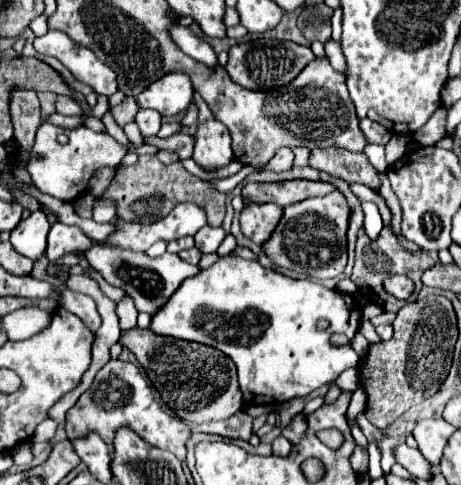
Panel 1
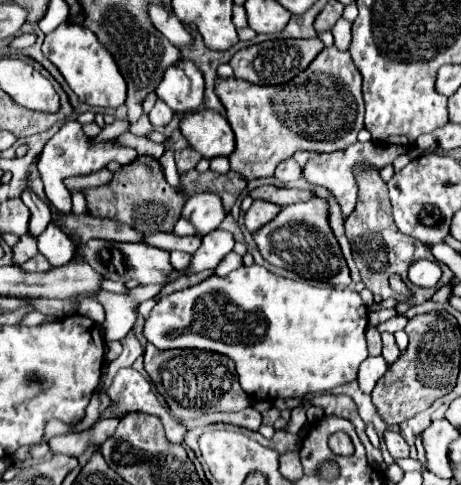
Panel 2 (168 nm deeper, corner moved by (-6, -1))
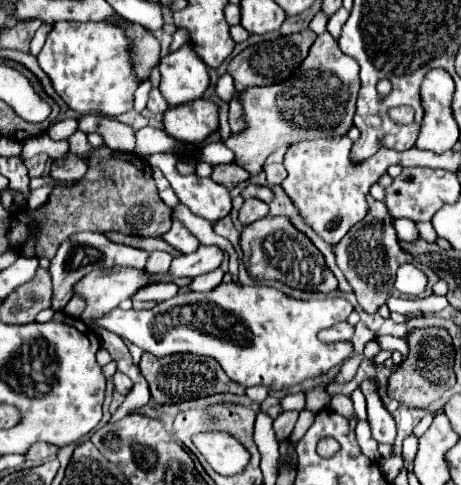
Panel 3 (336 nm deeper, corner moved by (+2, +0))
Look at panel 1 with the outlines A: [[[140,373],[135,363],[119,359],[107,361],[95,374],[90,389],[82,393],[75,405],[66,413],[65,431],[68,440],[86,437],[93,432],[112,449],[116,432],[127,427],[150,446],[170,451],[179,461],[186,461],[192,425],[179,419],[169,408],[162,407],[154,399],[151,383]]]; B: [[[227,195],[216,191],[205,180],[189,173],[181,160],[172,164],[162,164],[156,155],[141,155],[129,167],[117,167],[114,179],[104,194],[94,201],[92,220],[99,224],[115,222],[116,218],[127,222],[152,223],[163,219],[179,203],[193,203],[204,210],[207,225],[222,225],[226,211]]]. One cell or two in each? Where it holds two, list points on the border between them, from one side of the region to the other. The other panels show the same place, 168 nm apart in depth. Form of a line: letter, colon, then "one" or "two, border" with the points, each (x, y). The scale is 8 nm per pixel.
A: one
B: two, border (101, 196), (114, 201), (117, 217)

